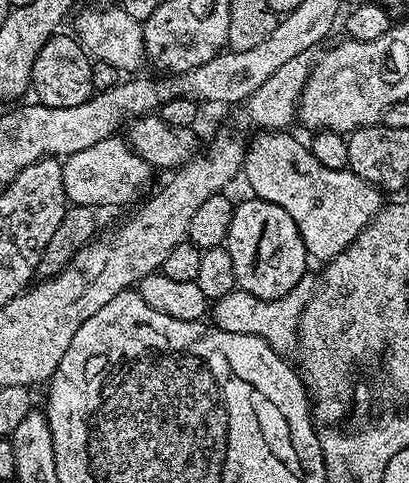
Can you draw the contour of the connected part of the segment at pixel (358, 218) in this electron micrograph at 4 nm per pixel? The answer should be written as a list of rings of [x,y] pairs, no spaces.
[[[259,131],[256,137],[249,141],[243,154],[242,176],[247,176],[247,185],[252,189],[254,196],[260,201],[277,203],[281,211],[286,211],[289,219],[297,223],[297,231],[305,243],[308,254],[315,257],[319,263],[326,263],[332,257],[336,257],[379,213],[385,204],[384,194],[370,185],[365,179],[361,179],[350,169],[330,169],[325,167],[312,155],[310,148],[303,145],[287,131]]]

